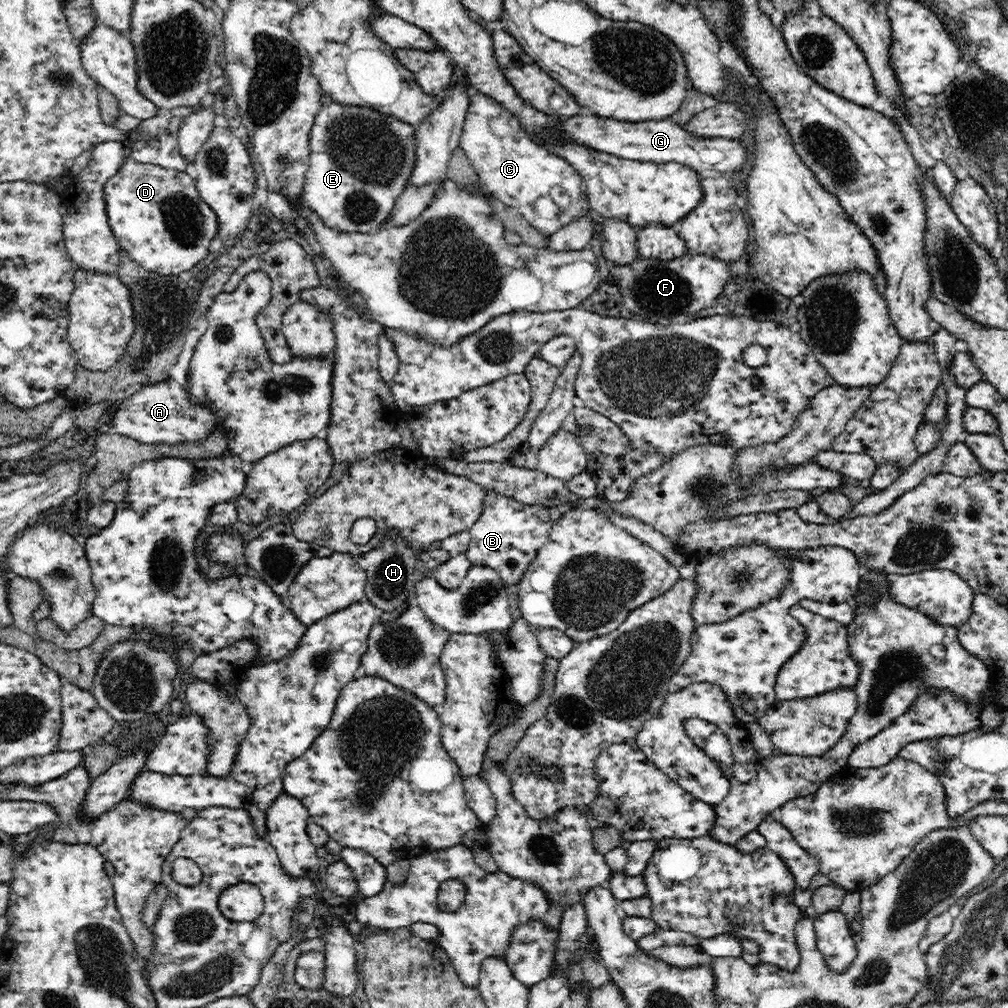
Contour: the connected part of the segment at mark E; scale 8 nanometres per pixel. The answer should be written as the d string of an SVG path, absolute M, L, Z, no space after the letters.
M323 94L309 132L309 170L304 184L304 203L334 229L369 234L388 227L396 212L396 202L411 183L416 170L415 132L414 124L393 114L347 105Z

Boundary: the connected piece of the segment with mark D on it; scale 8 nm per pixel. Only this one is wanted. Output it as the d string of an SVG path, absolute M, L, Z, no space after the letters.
M128 157L124 162L120 174L106 184L106 203L110 227L121 250L146 270L160 275L178 276L192 270L207 258L212 242L222 230L218 213L200 197L191 171L162 168L156 164L138 162L132 157Z

